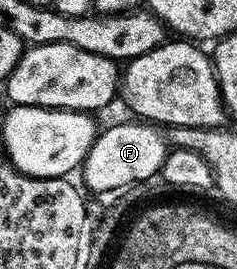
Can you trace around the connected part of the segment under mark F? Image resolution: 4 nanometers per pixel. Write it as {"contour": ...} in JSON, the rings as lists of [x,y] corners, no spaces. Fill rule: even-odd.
{"contour":[[[137,119],[129,120],[133,121],[126,125],[113,125],[110,129],[102,128],[93,140],[93,146],[85,157],[83,166],[86,185],[84,188],[90,194],[109,193],[112,189],[124,191],[133,182],[153,181],[160,174],[167,152],[166,134],[156,124],[142,123]]]}

